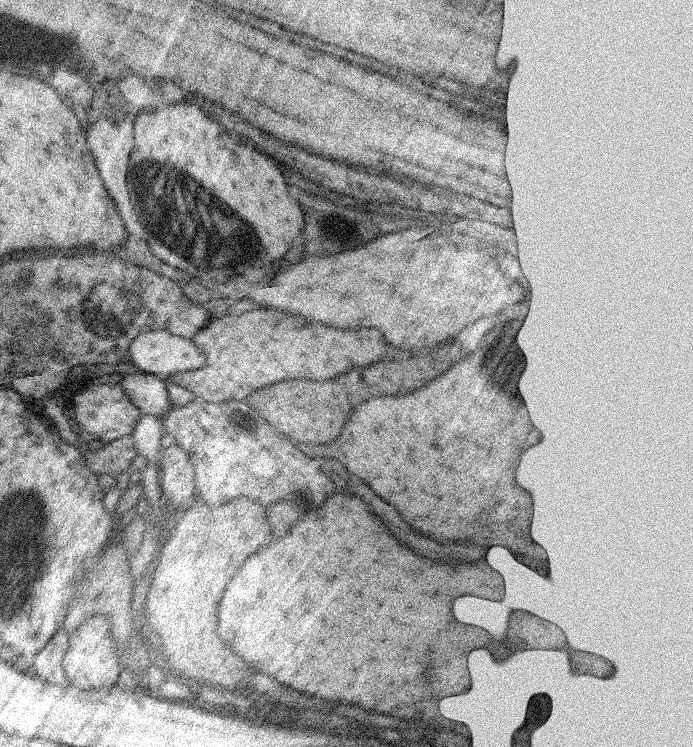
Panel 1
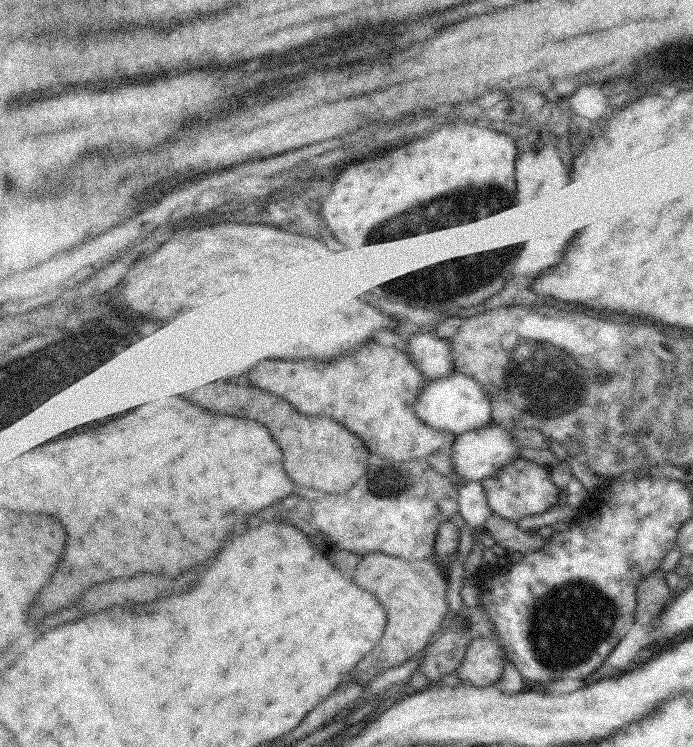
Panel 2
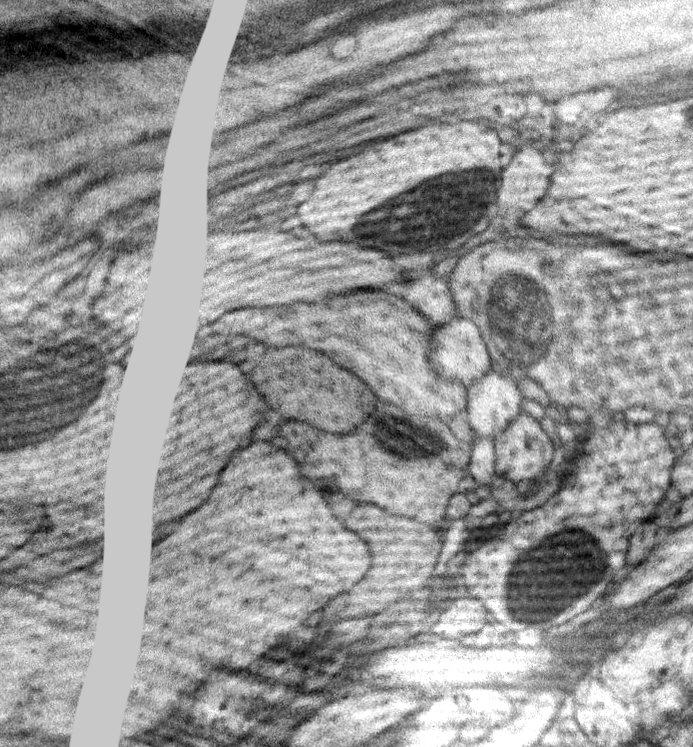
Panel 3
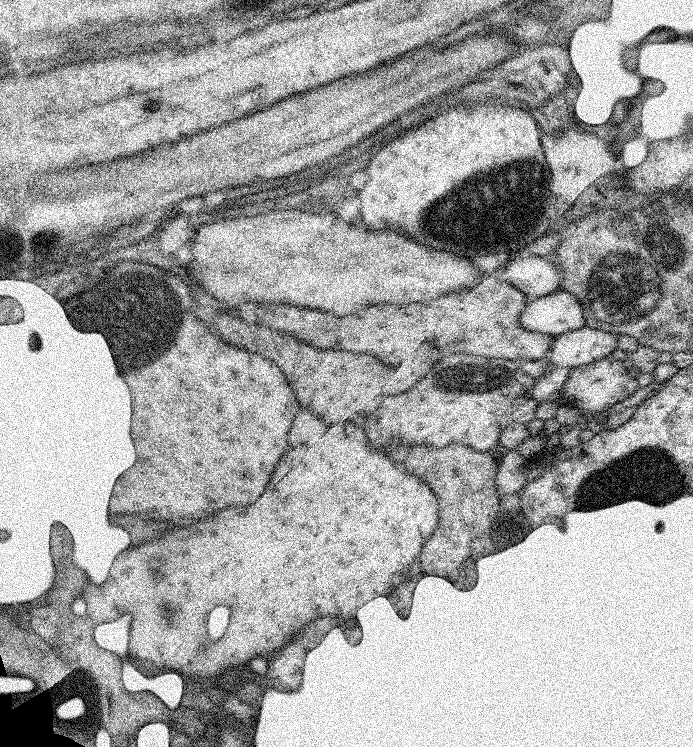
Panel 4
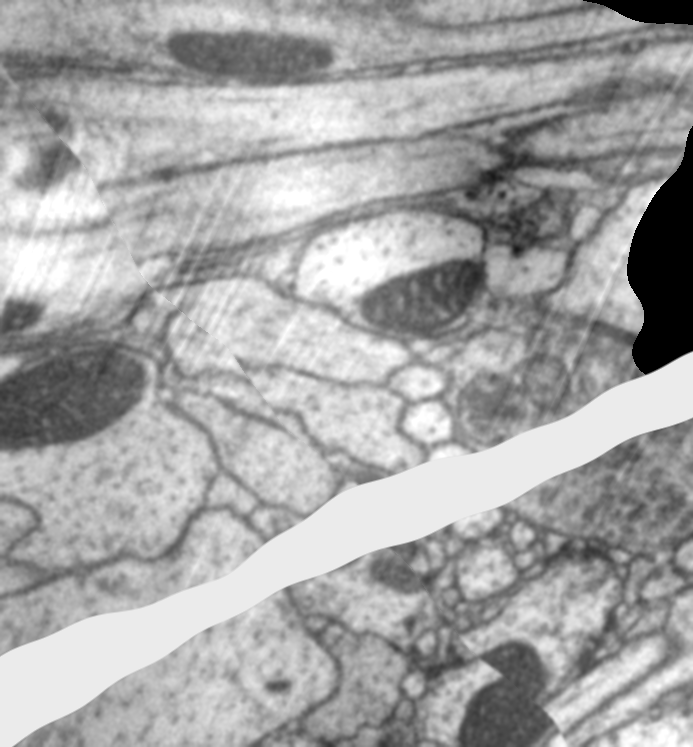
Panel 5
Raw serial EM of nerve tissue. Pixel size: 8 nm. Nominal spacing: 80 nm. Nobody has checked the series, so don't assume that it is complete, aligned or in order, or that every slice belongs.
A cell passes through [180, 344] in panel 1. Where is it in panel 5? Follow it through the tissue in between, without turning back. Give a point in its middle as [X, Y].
[432, 423]

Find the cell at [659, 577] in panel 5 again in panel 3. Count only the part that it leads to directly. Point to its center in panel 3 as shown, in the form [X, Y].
[692, 472]

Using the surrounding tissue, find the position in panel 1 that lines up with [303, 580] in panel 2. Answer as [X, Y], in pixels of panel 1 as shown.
[317, 537]

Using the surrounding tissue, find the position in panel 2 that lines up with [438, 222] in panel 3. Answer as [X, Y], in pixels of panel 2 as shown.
[452, 278]

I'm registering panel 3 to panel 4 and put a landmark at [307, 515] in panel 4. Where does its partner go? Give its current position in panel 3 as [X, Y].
[228, 542]

